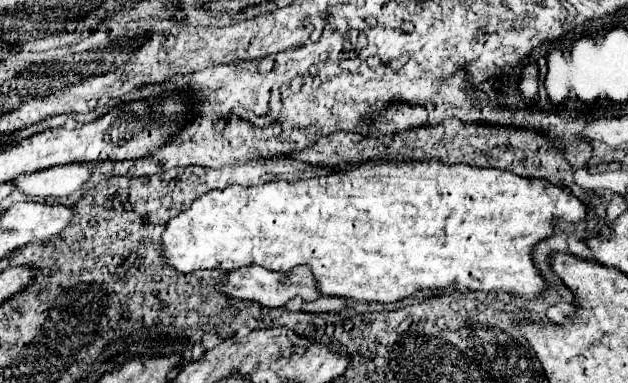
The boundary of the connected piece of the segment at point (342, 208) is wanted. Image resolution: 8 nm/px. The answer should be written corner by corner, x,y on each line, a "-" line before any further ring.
367,160
367,162
351,162
343,164
335,170
335,174
327,176
315,176
309,180
297,180
297,182
269,182
263,186
229,186
225,190
213,190
203,196
199,196
191,208
183,210
179,216
171,218
167,222
167,228
161,236
161,258
171,268
177,268
179,272
193,272
193,270
223,270
229,272
233,268
249,266
251,262
261,264
273,272
287,274
295,266
309,266
313,272
313,278
317,282
317,290
323,296
337,296
337,298
349,298
355,302
397,302
401,298
411,296
417,290
455,290
455,284
467,290
485,290
485,292
507,292
517,294
521,298
535,298
539,292
547,288
545,280
539,276
537,268
533,266
531,254
533,246
553,234
553,220
563,218
567,222
581,222
585,218
585,206
579,202
571,192
565,192
565,188
557,188
541,178
521,178
517,174
511,174
507,170
499,168
477,168
469,164
445,164
441,160

